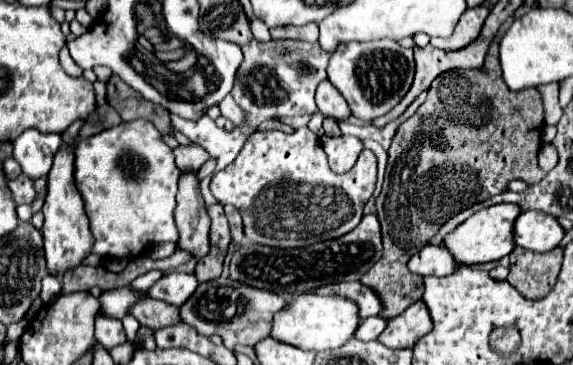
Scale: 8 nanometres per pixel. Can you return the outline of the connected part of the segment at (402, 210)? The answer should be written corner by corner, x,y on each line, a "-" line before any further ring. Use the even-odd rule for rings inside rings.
498,38
490,44
490,52
486,56
486,68
478,70
452,70
440,74
430,90
426,102
418,108
418,112
408,118
400,130
396,132
392,146
388,148
388,168
382,192
376,200
378,220
382,226
382,258
360,278
364,286
372,288
378,298
382,298
382,318
390,320
404,312
410,304
418,302
424,292
422,276
412,274
408,270
408,260
430,242
430,238
442,228
446,220
478,202
500,194
506,190
508,182
520,178
526,184
536,184
544,178
538,166
538,150
542,146
542,130
544,130
544,108
540,92
534,90
508,90
506,82
502,82
502,68
498,62

